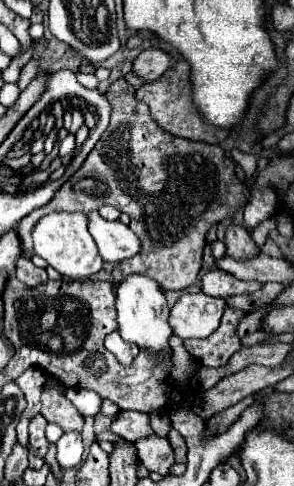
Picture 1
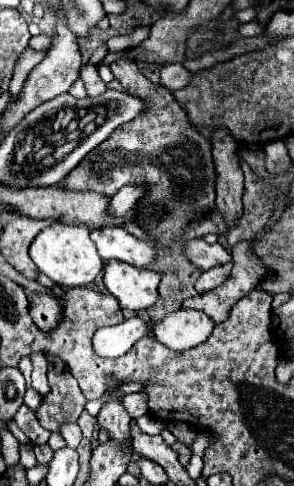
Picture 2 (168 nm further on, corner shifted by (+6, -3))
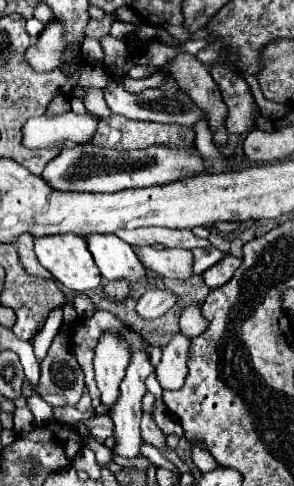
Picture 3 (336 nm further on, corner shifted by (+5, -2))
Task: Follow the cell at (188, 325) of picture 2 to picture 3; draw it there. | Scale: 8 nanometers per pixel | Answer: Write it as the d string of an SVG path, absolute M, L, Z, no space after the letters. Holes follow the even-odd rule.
M179 333L163 349L163 357L155 369L155 375L157 375L161 389L175 391L175 389L181 389L185 385L187 355L189 355L189 337Z

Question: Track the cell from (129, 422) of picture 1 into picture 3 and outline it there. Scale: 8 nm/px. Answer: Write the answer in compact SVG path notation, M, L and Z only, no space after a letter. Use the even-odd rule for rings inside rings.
M143 411L143 417L141 417L141 437L143 437L143 441L153 443L157 449L167 447L165 437L163 437L161 429L155 425L155 421L153 421L149 411Z

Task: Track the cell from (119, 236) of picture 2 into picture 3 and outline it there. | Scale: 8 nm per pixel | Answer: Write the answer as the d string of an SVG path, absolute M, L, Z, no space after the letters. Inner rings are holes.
M139 247L135 249L137 257L145 267L151 267L163 277L169 279L189 279L193 277L193 257L189 249L155 249L155 247Z

